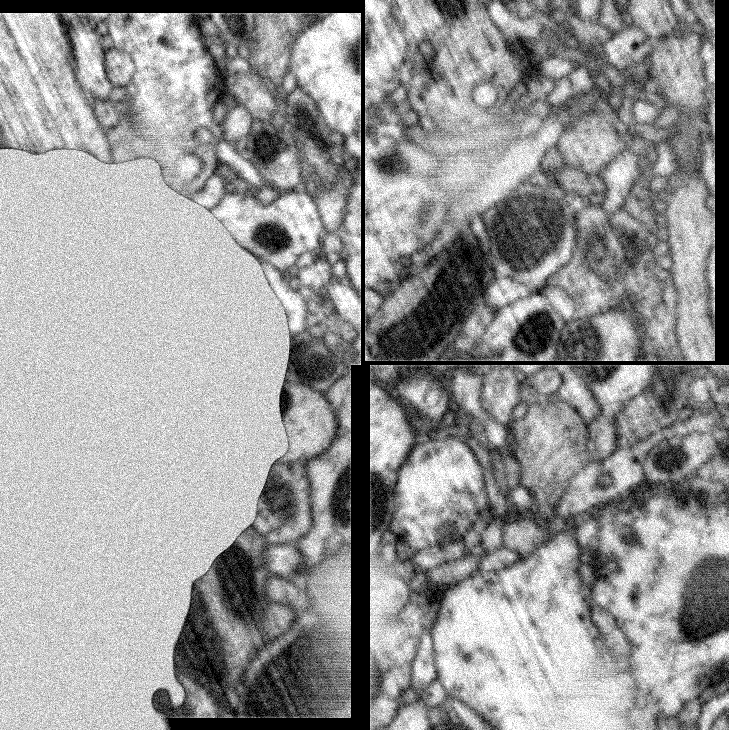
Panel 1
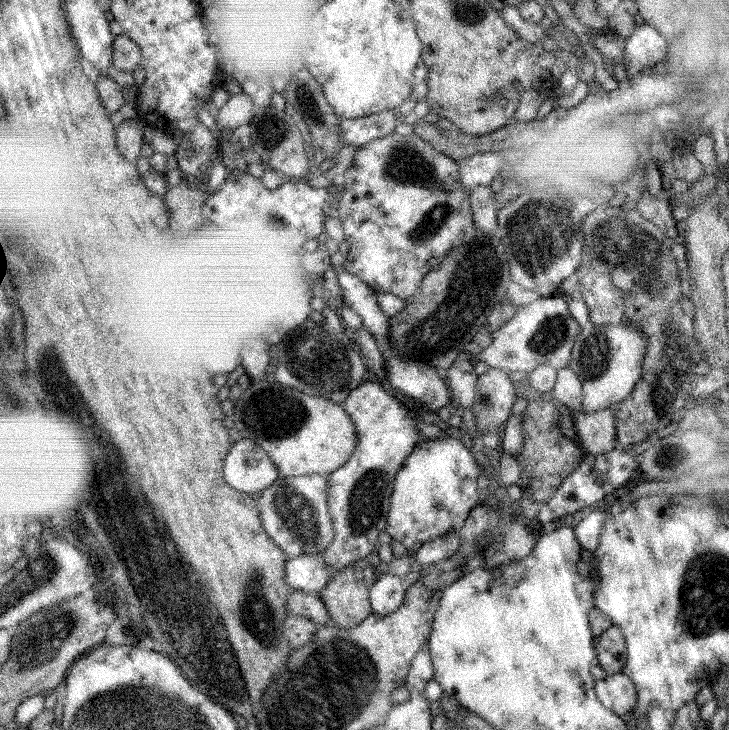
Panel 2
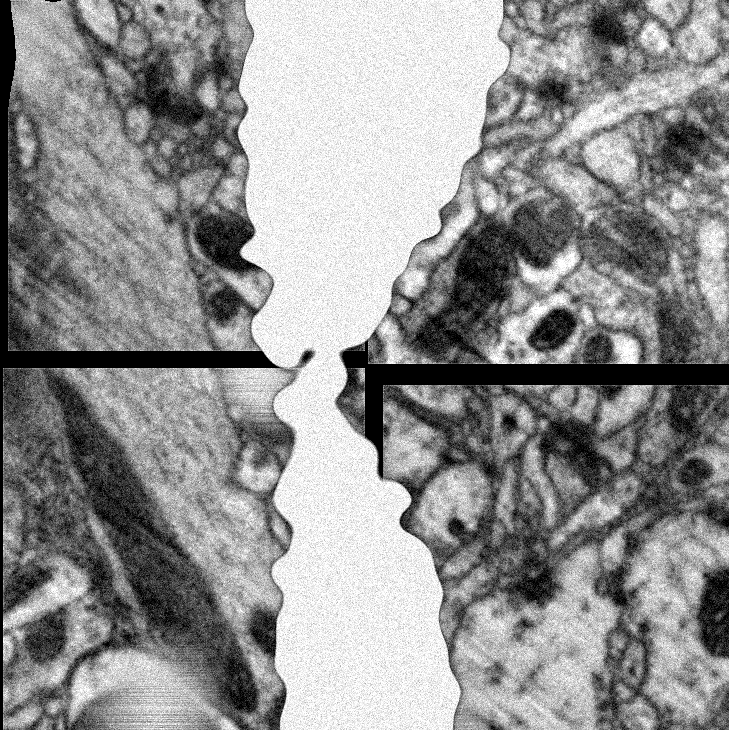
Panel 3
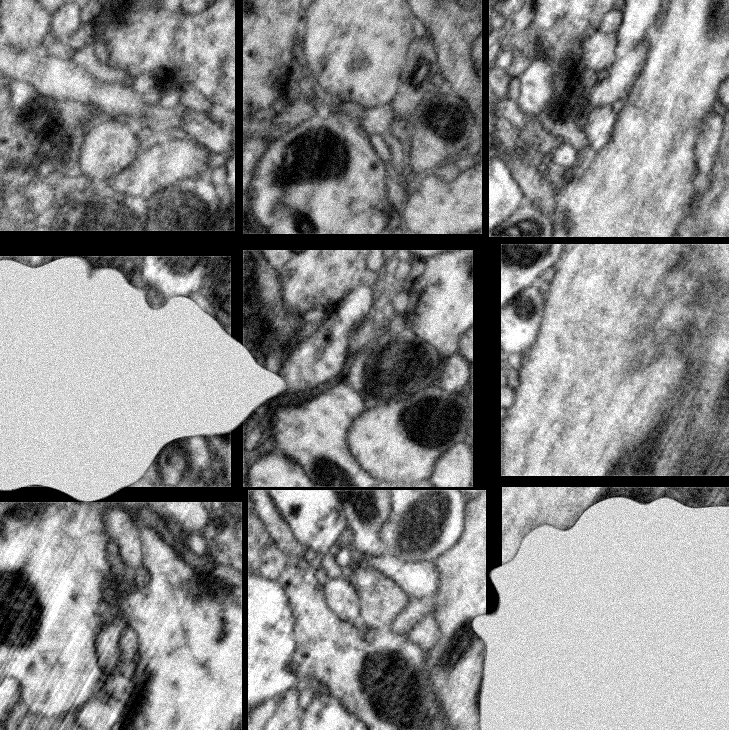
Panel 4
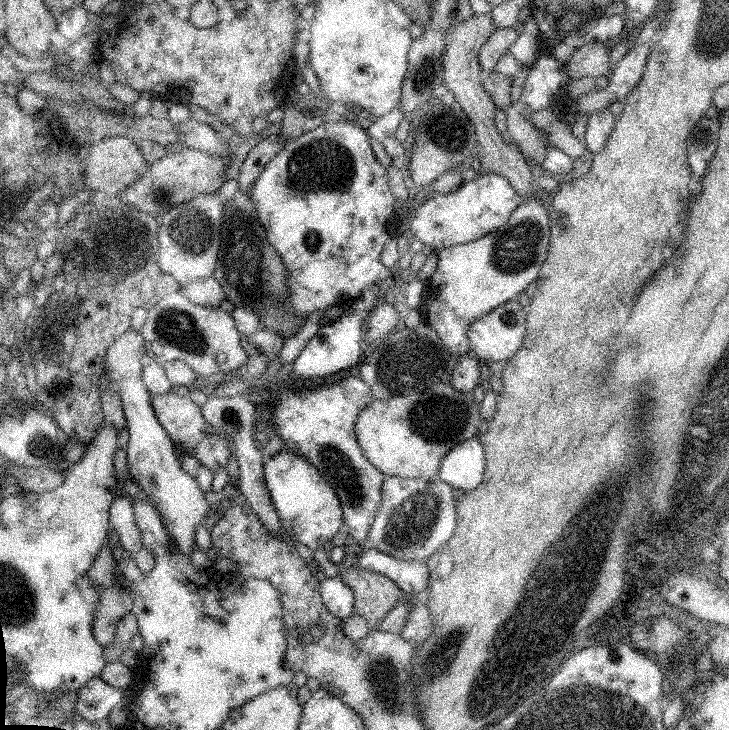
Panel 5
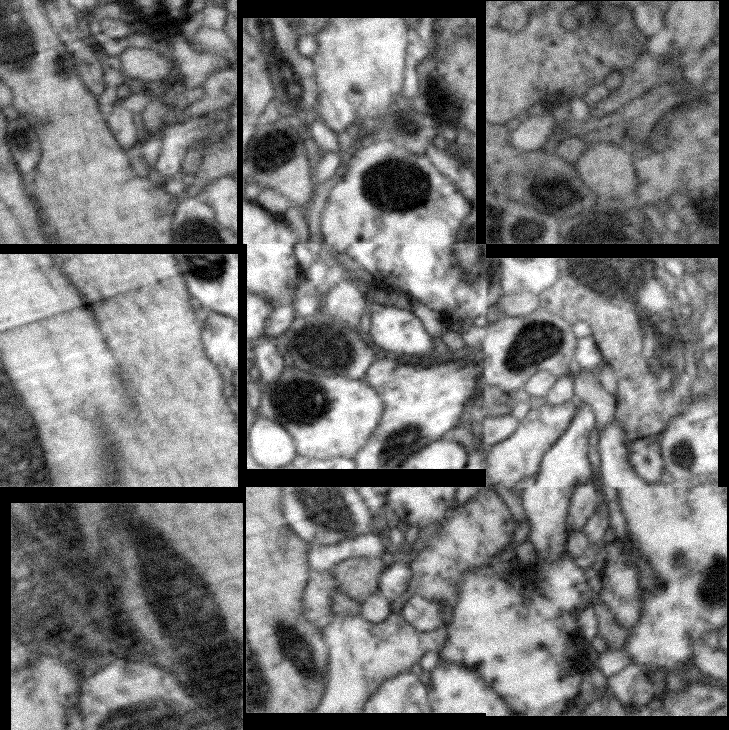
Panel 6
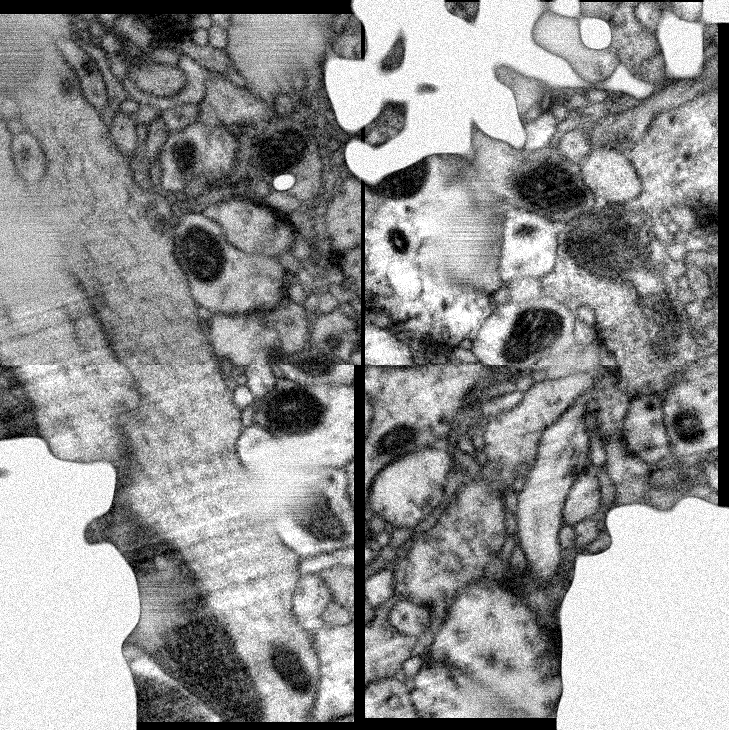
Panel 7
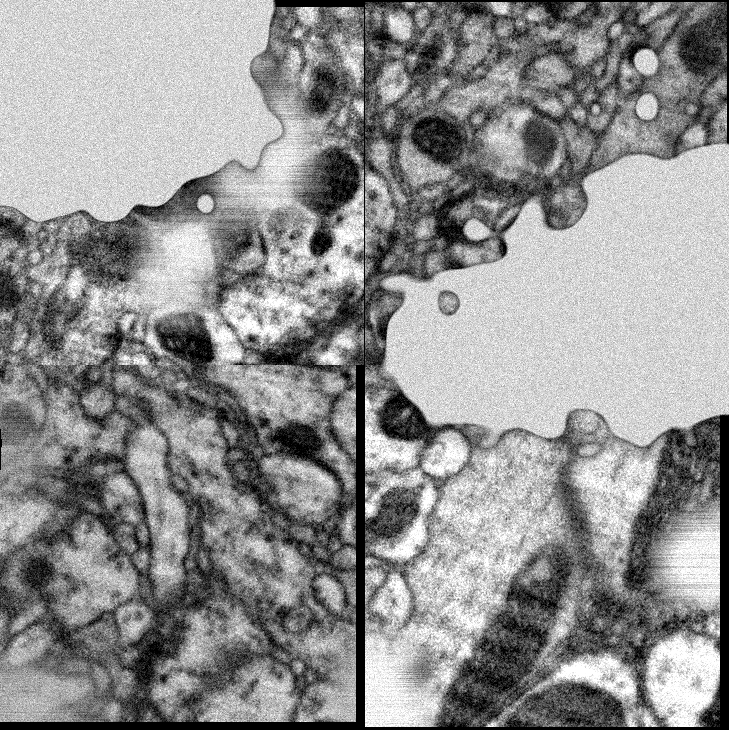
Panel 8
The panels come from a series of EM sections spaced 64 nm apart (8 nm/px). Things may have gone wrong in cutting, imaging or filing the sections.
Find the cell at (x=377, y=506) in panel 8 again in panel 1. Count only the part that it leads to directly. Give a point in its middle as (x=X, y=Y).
(x=274, y=500)

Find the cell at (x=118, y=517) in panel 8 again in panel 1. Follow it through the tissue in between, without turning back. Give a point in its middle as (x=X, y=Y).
(x=517, y=645)

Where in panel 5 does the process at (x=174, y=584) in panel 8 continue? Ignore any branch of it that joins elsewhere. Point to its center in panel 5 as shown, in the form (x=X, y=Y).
(x=153, y=458)

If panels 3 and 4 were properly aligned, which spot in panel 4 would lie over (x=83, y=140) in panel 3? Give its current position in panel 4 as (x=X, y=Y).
(x=654, y=147)

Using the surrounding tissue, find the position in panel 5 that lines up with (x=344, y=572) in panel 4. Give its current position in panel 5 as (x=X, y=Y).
(x=340, y=569)

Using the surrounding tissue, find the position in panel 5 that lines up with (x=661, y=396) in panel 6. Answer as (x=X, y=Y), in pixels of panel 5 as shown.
(x=56, y=382)

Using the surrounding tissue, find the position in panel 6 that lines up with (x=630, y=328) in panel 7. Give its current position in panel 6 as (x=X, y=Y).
(x=630, y=341)

